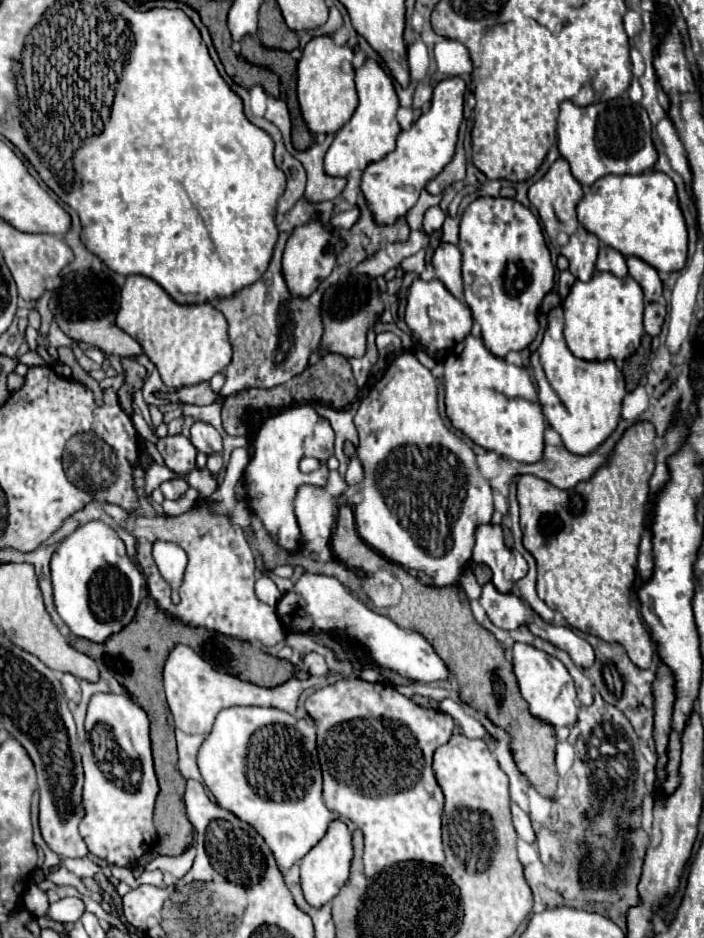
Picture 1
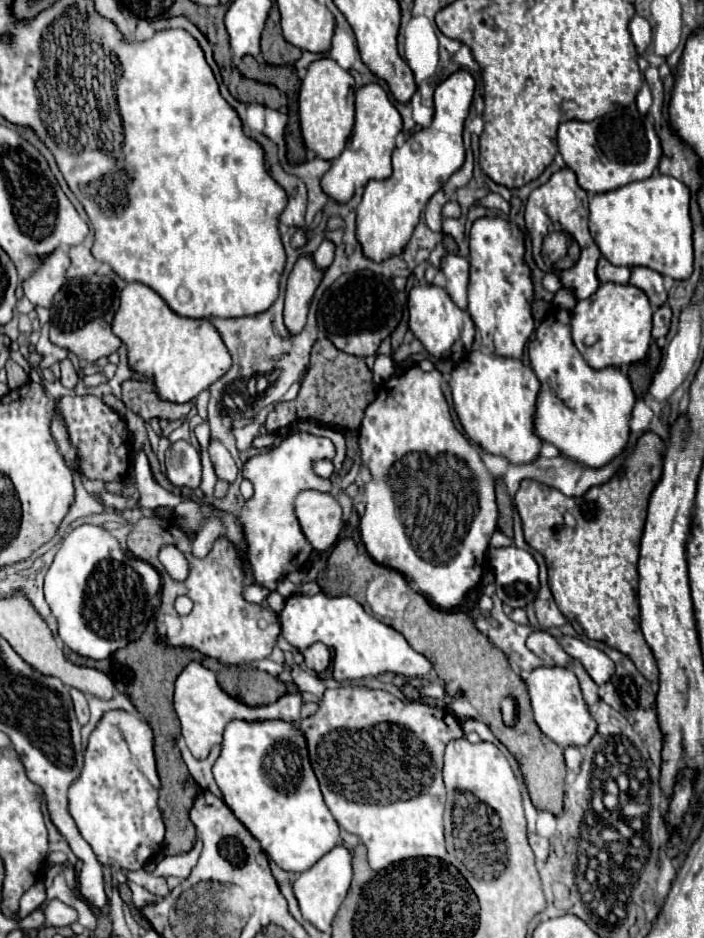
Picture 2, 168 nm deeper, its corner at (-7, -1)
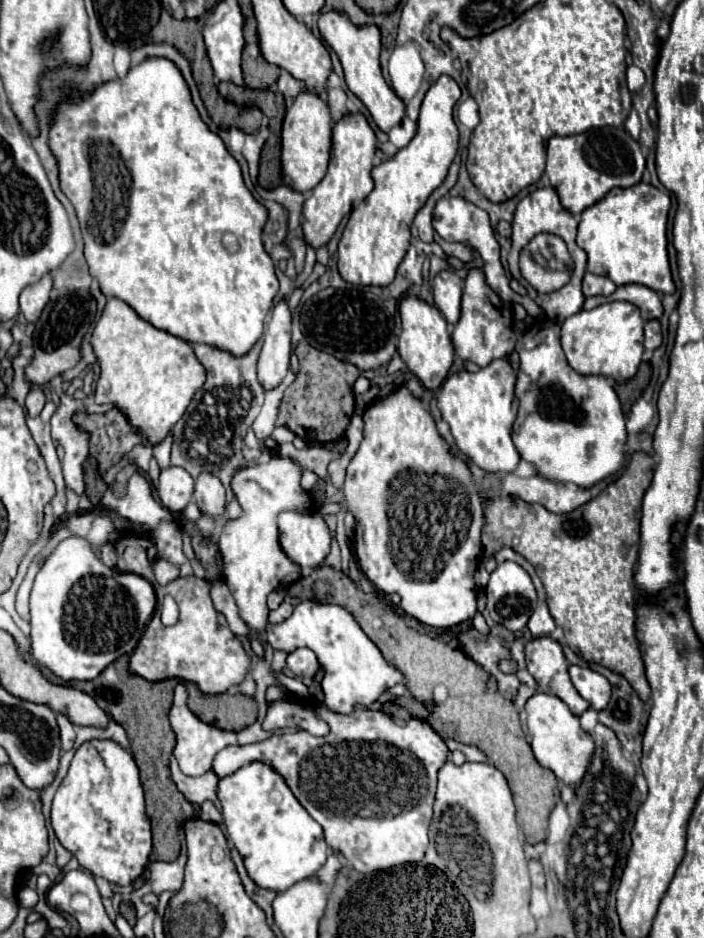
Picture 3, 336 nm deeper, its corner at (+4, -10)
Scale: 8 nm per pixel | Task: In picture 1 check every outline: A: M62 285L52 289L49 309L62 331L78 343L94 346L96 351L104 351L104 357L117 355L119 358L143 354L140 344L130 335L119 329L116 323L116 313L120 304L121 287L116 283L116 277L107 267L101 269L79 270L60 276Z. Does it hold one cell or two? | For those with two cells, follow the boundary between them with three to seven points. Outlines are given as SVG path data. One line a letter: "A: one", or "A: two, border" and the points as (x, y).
A: one

